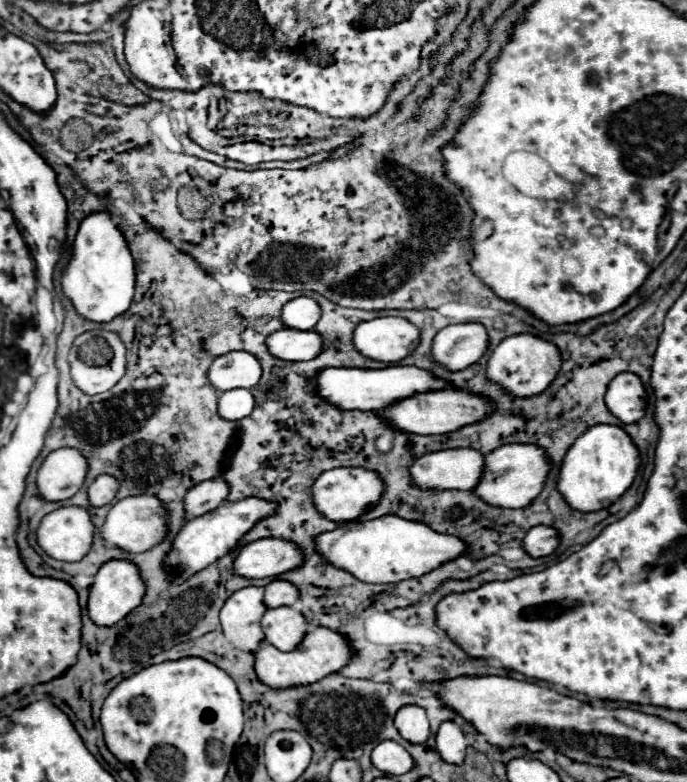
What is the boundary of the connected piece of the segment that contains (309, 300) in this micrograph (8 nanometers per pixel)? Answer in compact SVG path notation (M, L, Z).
M305 295L289 301L281 311L281 319L283 319L285 327L301 329L301 331L313 329L317 325L319 317L321 317L319 303L313 297L305 297Z

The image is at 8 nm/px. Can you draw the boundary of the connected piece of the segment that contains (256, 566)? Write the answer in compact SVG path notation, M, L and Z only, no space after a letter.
M259 539L239 549L235 559L235 573L241 577L261 579L277 577L303 565L303 553L297 545L283 539Z

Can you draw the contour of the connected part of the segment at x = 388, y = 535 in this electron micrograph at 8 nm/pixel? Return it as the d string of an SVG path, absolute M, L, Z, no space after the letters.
M383 515L373 521L341 523L335 531L319 535L315 541L319 553L323 553L331 565L353 573L363 583L399 583L405 579L421 577L423 573L429 573L431 569L437 569L447 561L455 561L455 557L461 557L463 549L467 549L467 541L459 541L459 537L435 533L429 525L423 525L419 521L407 521L395 515Z

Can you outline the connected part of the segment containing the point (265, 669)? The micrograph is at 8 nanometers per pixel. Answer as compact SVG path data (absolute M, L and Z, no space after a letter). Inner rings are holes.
M315 627L307 633L303 643L295 651L289 651L289 653L263 643L259 651L255 653L255 671L257 671L257 677L265 685L281 689L281 687L315 683L331 673L339 673L339 669L343 669L347 661L351 661L351 645L347 645L347 637L327 627Z

